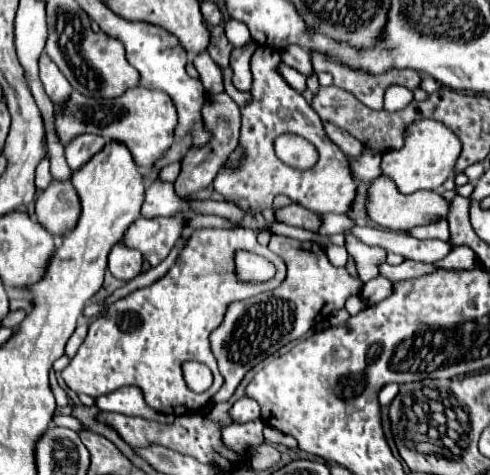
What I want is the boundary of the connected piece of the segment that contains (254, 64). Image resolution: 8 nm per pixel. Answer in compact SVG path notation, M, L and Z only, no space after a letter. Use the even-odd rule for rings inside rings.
M258 47L256 53L252 55L250 59L250 71L252 71L252 99L246 107L242 107L242 131L240 131L240 145L244 147L244 165L238 169L238 171L228 171L228 169L220 169L220 173L216 175L214 179L214 189L224 195L226 201L234 203L236 207L240 207L242 211L246 213L262 213L264 209L272 207L272 199L276 195L288 195L290 199L294 199L294 203L302 205L302 207L308 207L310 211L316 211L316 213L346 213L350 203L354 201L354 193L356 193L356 181L352 179L352 173L348 169L348 159L346 155L330 141L326 139L326 133L322 129L322 123L320 123L320 117L316 115L316 111L306 103L306 99L296 93L278 73L276 73L276 65L280 63L280 53L278 51L270 51L268 47ZM284 133L294 133L294 135L300 135L304 137L306 141L310 141L320 159L316 161L314 167L310 169L294 169L294 167L288 167L286 163L282 163L278 157L276 157L276 151L274 151L274 139L284 135Z

